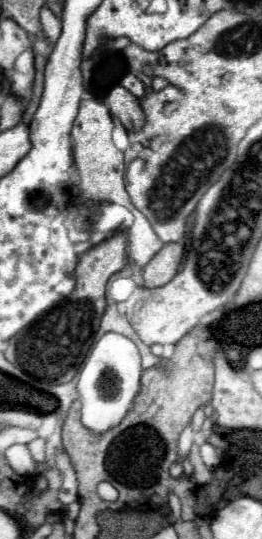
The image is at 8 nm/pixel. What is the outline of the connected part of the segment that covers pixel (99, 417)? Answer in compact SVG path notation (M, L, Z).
M105 333L87 353L85 363L79 371L79 401L83 403L81 421L93 433L103 433L117 425L129 411L133 397L139 393L141 357L137 345L119 333Z

